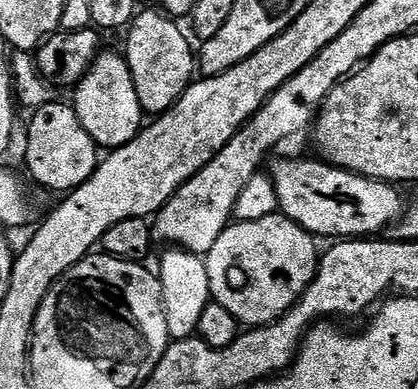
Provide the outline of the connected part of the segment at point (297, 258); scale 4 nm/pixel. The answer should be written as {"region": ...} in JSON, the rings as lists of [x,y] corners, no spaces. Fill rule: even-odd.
{"region":[[[279,212],[266,216],[266,220],[233,221],[224,229],[222,236],[218,236],[214,248],[210,248],[206,255],[211,297],[245,327],[267,326],[288,313],[315,280],[318,249],[312,242],[315,242],[313,235]]]}

